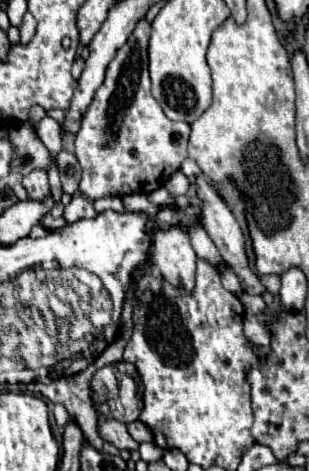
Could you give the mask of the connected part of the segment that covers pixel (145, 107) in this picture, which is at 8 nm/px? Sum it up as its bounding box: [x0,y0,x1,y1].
[74,19,190,201]

